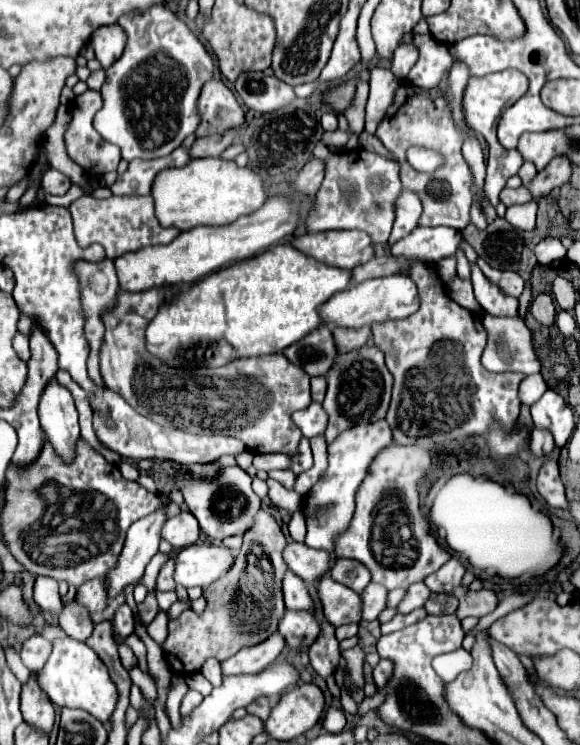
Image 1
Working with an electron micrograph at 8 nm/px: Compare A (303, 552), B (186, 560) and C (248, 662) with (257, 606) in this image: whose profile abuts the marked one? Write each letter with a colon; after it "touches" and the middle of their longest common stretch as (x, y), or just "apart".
A: touches (283, 557)
B: touches (224, 574)
C: touches (248, 646)

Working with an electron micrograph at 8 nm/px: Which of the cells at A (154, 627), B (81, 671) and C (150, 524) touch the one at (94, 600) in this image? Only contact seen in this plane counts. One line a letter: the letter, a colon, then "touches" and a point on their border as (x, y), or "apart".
A: apart
B: apart
C: touches (104, 590)

